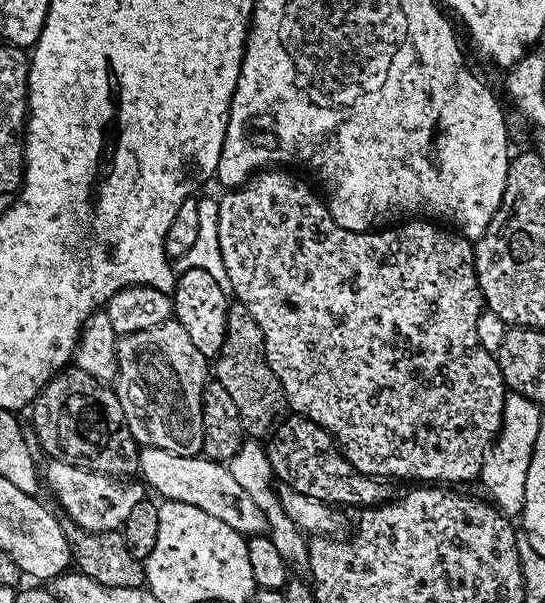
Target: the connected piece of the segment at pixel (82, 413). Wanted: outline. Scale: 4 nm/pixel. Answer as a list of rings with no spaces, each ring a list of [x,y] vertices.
[[[66,367],[61,370],[60,373],[55,373],[51,380],[41,388],[41,392],[37,394],[36,399],[33,400],[31,406],[31,412],[33,412],[33,425],[31,425],[31,432],[37,436],[37,443],[40,449],[40,452],[45,452],[44,455],[46,458],[55,460],[55,461],[66,461],[67,463],[71,463],[72,465],[78,465],[79,467],[83,467],[84,469],[91,470],[92,473],[103,473],[114,479],[124,478],[126,475],[124,473],[134,472],[135,465],[128,461],[127,458],[132,455],[133,448],[135,448],[135,442],[133,439],[133,434],[130,433],[129,427],[127,424],[127,415],[123,411],[123,407],[119,403],[119,399],[117,398],[116,392],[106,382],[104,381],[96,381],[94,377],[91,375],[87,375],[87,371],[83,371],[82,369],[78,369],[76,367]]]

